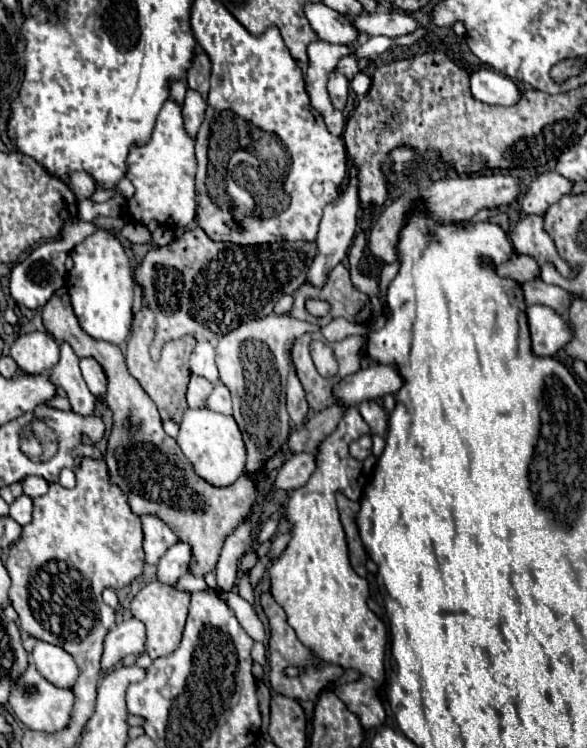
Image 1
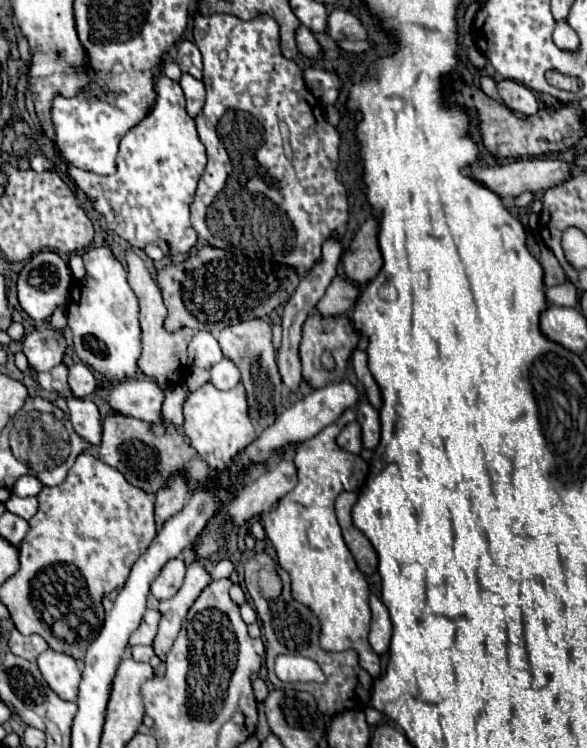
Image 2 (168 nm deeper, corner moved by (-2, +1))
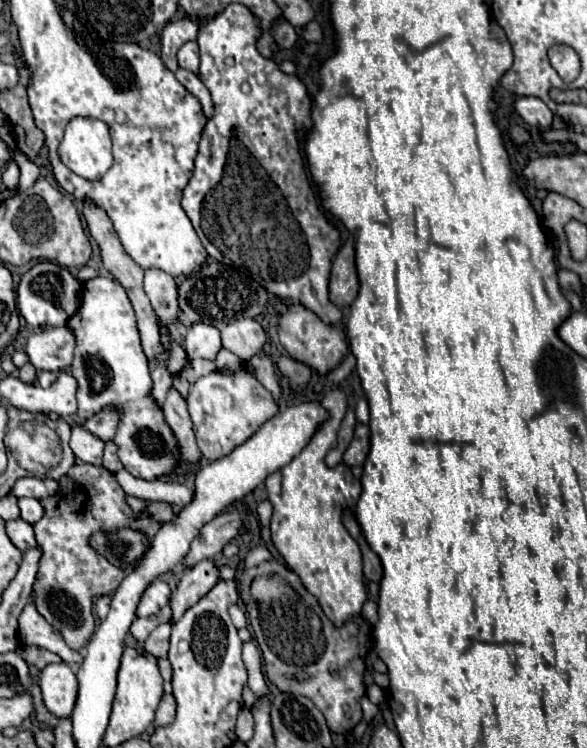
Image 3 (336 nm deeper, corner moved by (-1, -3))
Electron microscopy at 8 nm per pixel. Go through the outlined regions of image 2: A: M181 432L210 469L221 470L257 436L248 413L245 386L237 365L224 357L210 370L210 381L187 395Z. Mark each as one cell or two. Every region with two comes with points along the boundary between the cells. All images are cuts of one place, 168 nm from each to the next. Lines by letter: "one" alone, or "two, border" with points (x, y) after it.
A: two, border (210, 379), (221, 389), (231, 388), (240, 382)

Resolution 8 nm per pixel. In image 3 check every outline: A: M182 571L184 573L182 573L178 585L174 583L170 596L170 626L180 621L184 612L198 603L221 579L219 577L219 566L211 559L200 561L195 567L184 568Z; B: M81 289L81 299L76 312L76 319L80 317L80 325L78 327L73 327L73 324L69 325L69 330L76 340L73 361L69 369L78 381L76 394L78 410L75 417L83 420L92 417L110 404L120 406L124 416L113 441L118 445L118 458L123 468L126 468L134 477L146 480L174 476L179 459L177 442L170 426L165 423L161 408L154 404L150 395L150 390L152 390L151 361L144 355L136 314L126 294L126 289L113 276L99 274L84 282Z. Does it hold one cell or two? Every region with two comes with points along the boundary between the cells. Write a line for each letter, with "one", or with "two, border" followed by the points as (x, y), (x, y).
A: one
B: one

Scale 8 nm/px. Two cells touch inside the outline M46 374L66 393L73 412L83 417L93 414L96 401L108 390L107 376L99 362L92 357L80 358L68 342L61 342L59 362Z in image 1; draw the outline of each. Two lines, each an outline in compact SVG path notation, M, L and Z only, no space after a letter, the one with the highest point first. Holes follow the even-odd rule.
M61 342L59 362L50 370L46 370L46 374L48 374L50 380L52 380L52 383L56 384L58 389L62 389L66 393L73 412L83 417L89 417L93 414L98 398L96 398L96 396L90 392L89 387L87 387L87 383L80 371L80 356L75 354L73 347L69 345L68 342Z
M92 357L80 358L80 371L90 392L98 399L105 397L108 390L108 380L99 362Z

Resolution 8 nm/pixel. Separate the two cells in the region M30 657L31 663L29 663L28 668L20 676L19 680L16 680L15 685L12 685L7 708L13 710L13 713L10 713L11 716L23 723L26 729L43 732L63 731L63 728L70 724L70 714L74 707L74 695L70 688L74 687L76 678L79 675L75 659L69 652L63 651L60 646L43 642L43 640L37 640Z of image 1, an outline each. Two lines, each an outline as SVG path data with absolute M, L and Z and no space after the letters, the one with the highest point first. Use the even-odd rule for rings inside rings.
M37 640L30 657L38 672L56 688L74 687L79 672L75 659L69 652L63 651L56 644Z
M29 663L28 668L12 685L11 696L7 708L13 710L11 716L23 723L26 729L43 732L63 731L70 724L70 714L74 707L73 691L69 688L56 688L49 680L44 678L35 667Z

